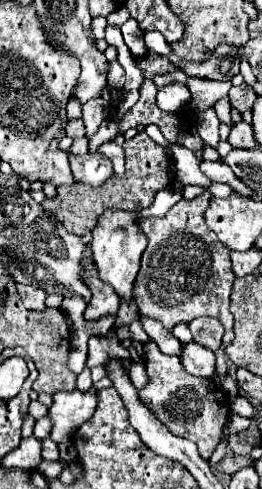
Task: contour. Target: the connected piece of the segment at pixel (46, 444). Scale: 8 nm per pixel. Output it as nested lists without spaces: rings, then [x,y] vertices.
[[[50,437],[42,439],[42,459],[46,459],[46,461],[58,461],[60,459],[60,449]]]

